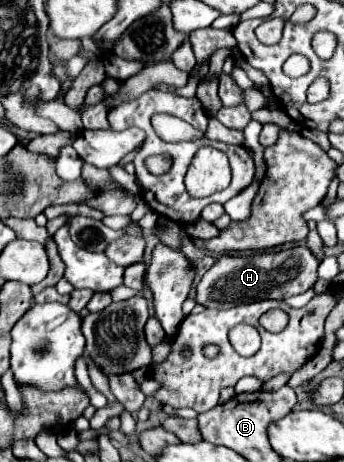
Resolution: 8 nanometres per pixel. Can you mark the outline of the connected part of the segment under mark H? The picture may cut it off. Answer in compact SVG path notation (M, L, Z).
M296 244L280 252L262 252L248 256L220 256L214 266L202 276L196 286L196 302L206 308L226 310L240 304L250 304L256 300L284 300L306 292L318 280L318 260L310 254L306 244Z

